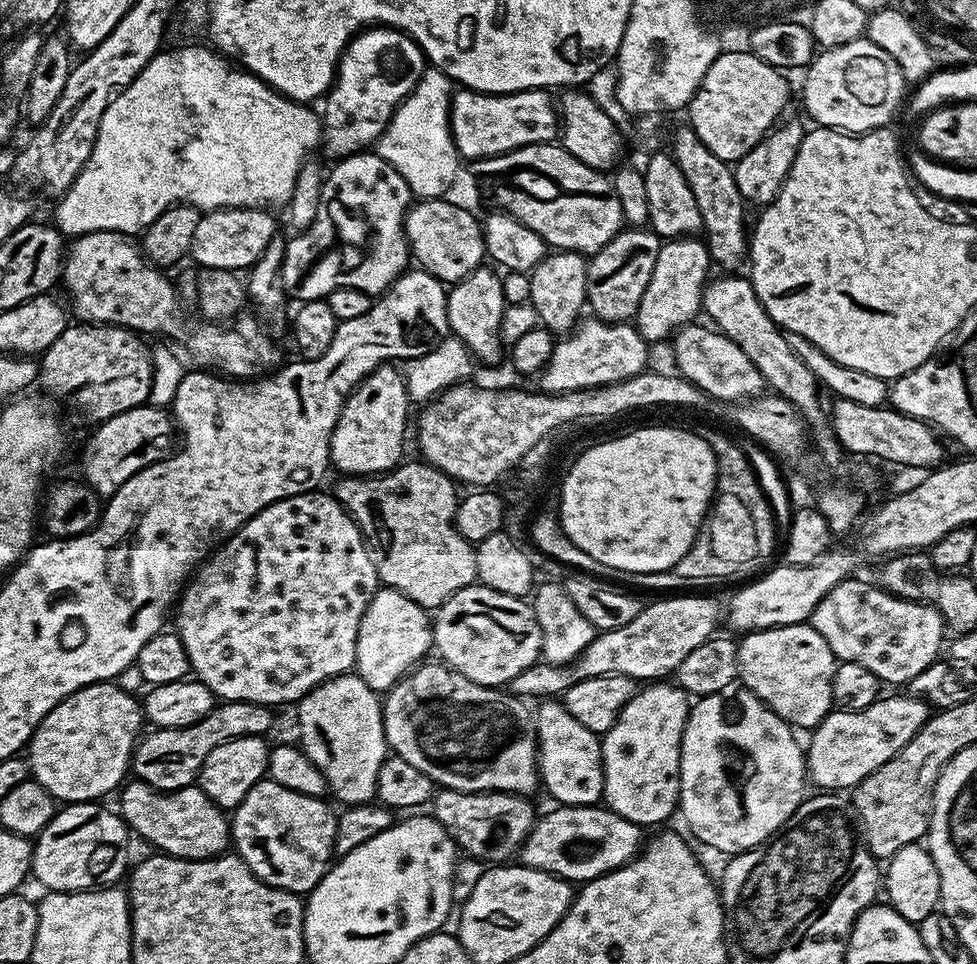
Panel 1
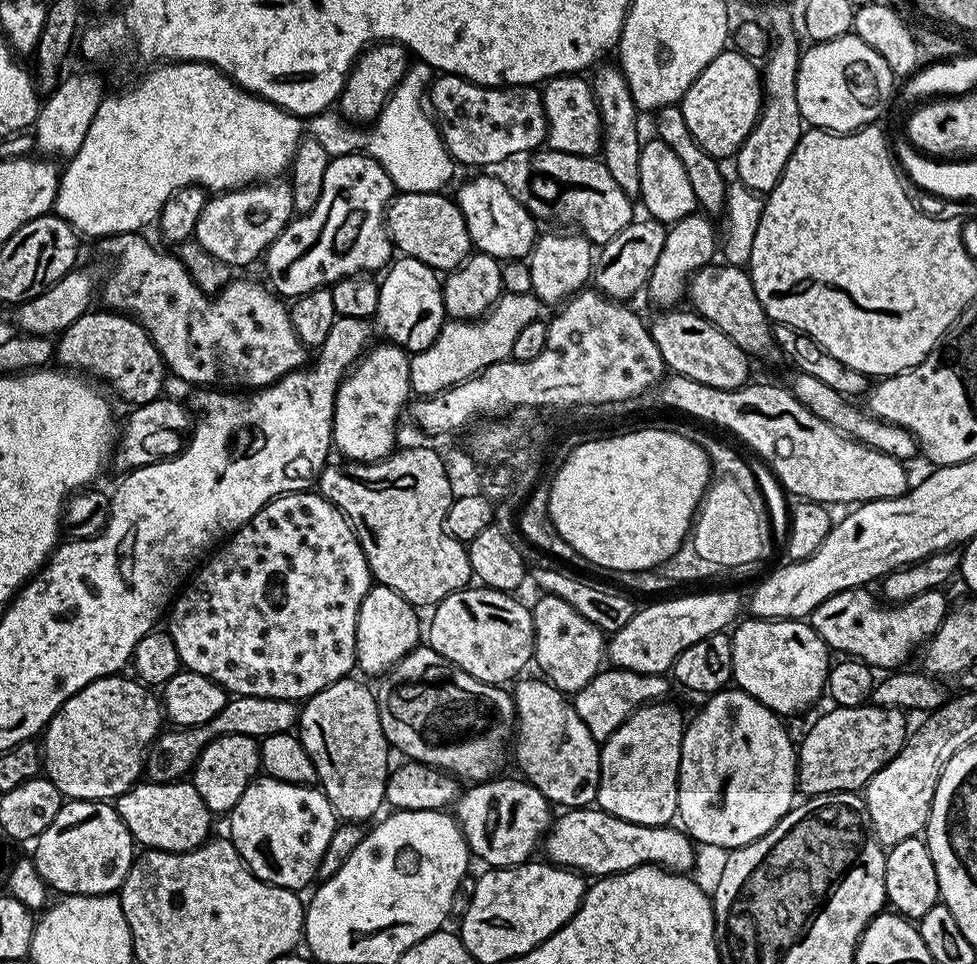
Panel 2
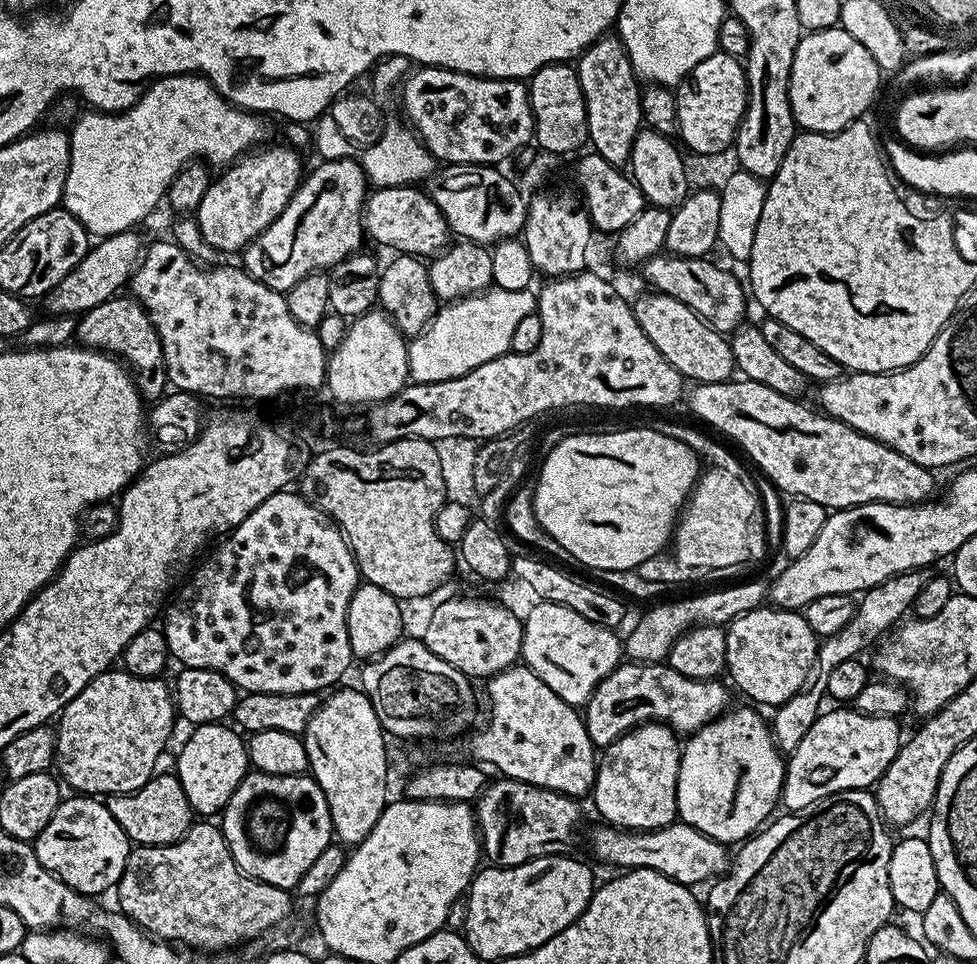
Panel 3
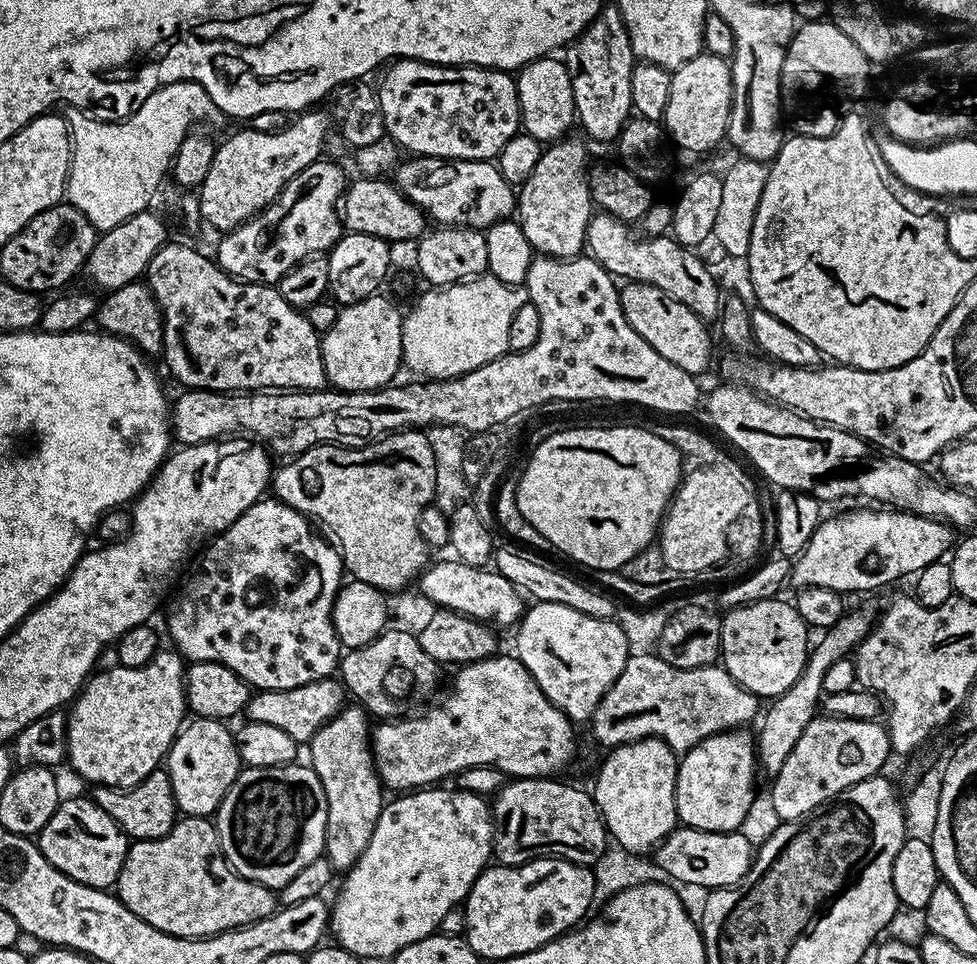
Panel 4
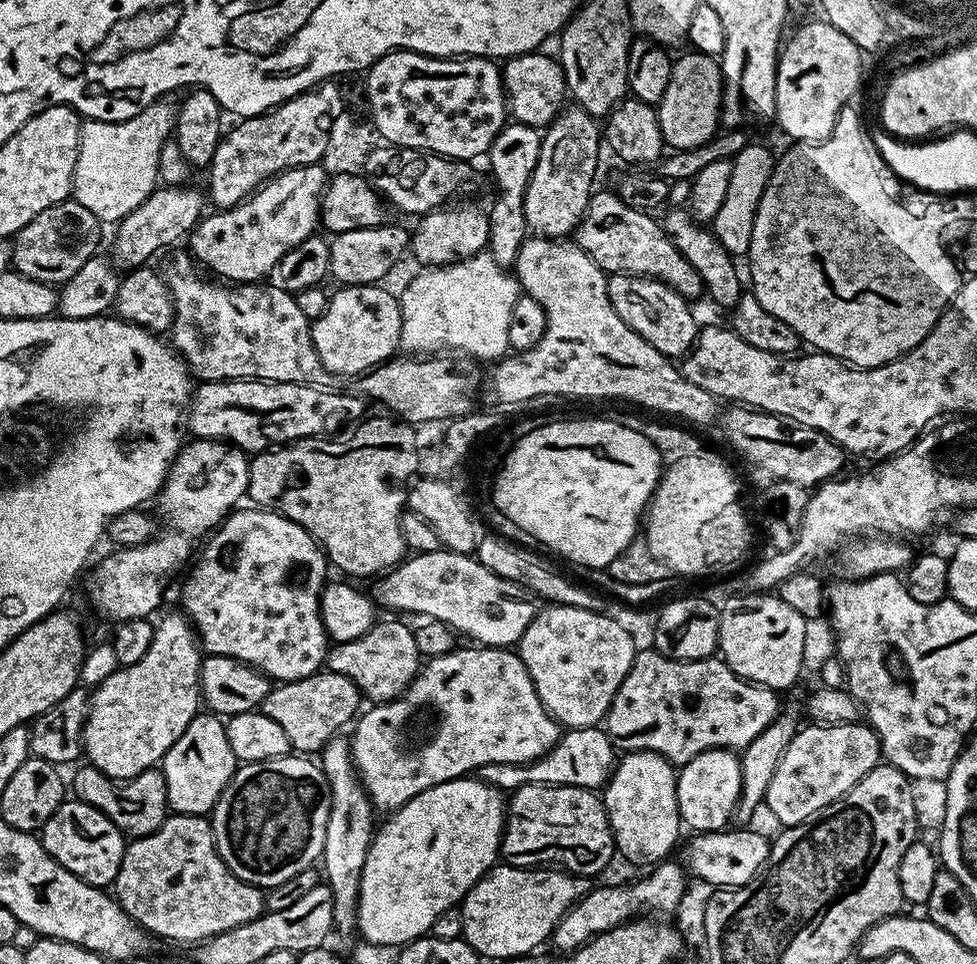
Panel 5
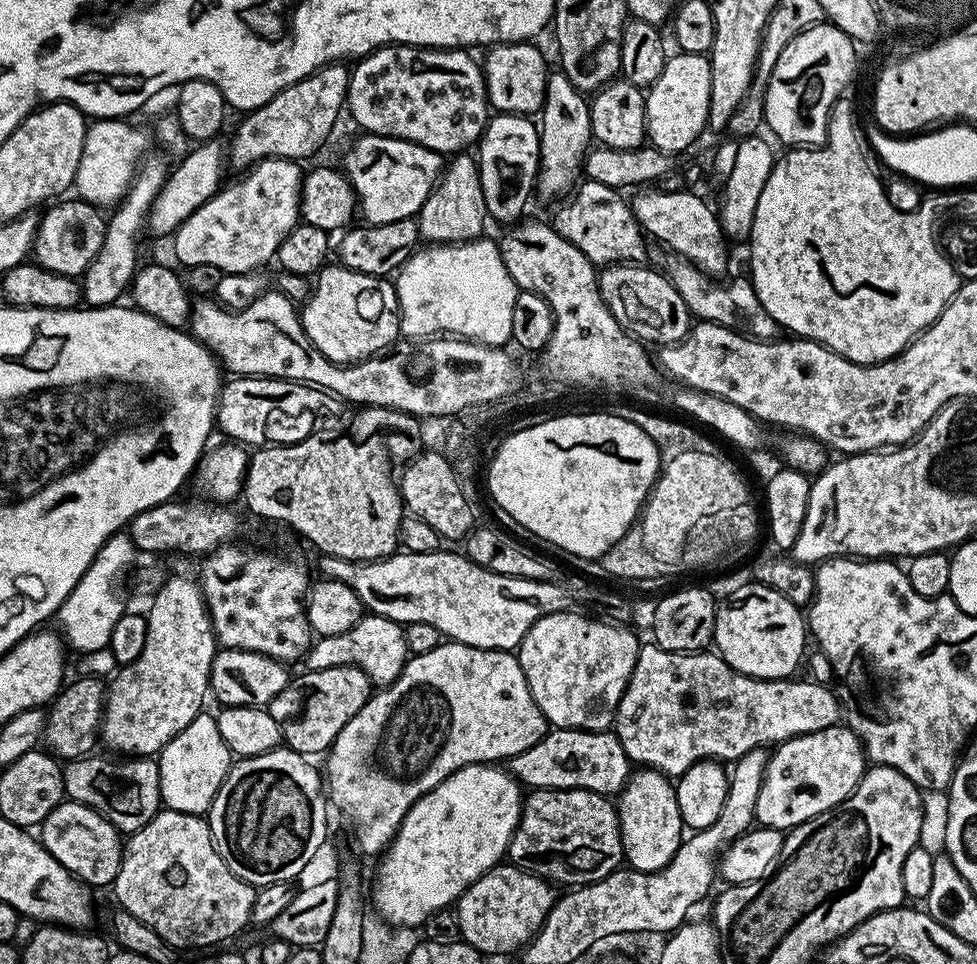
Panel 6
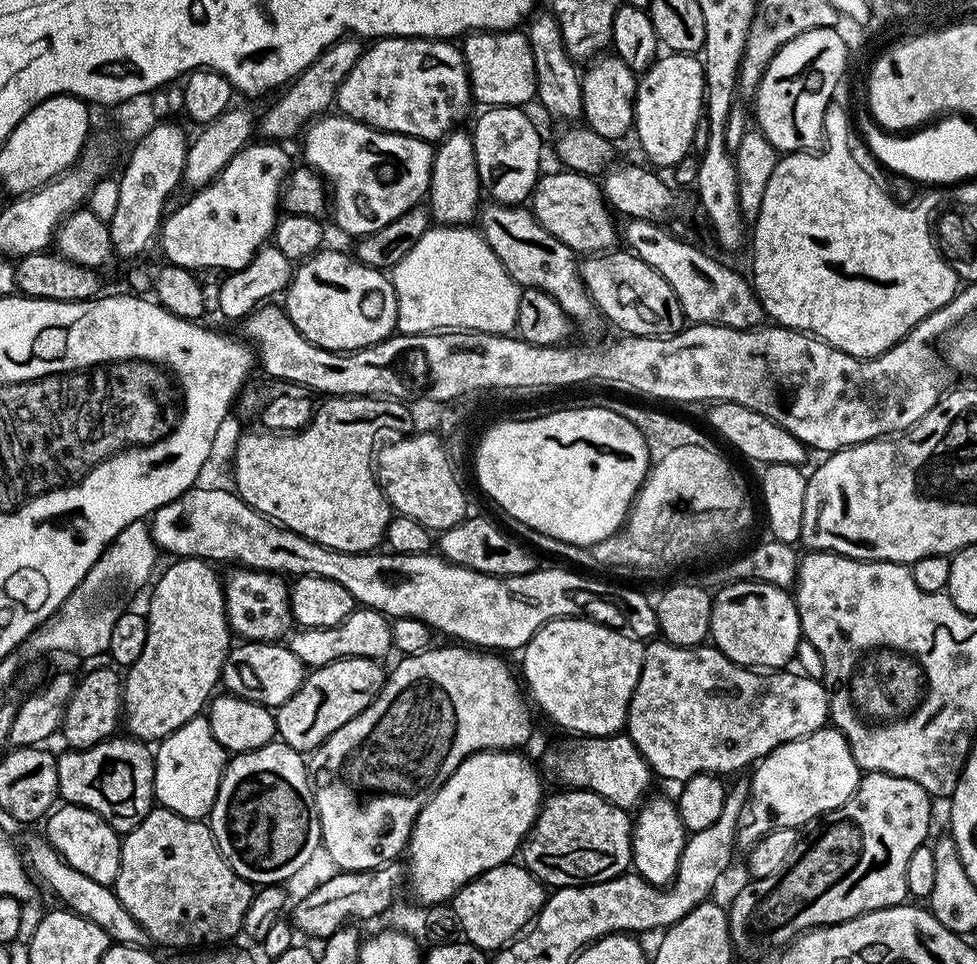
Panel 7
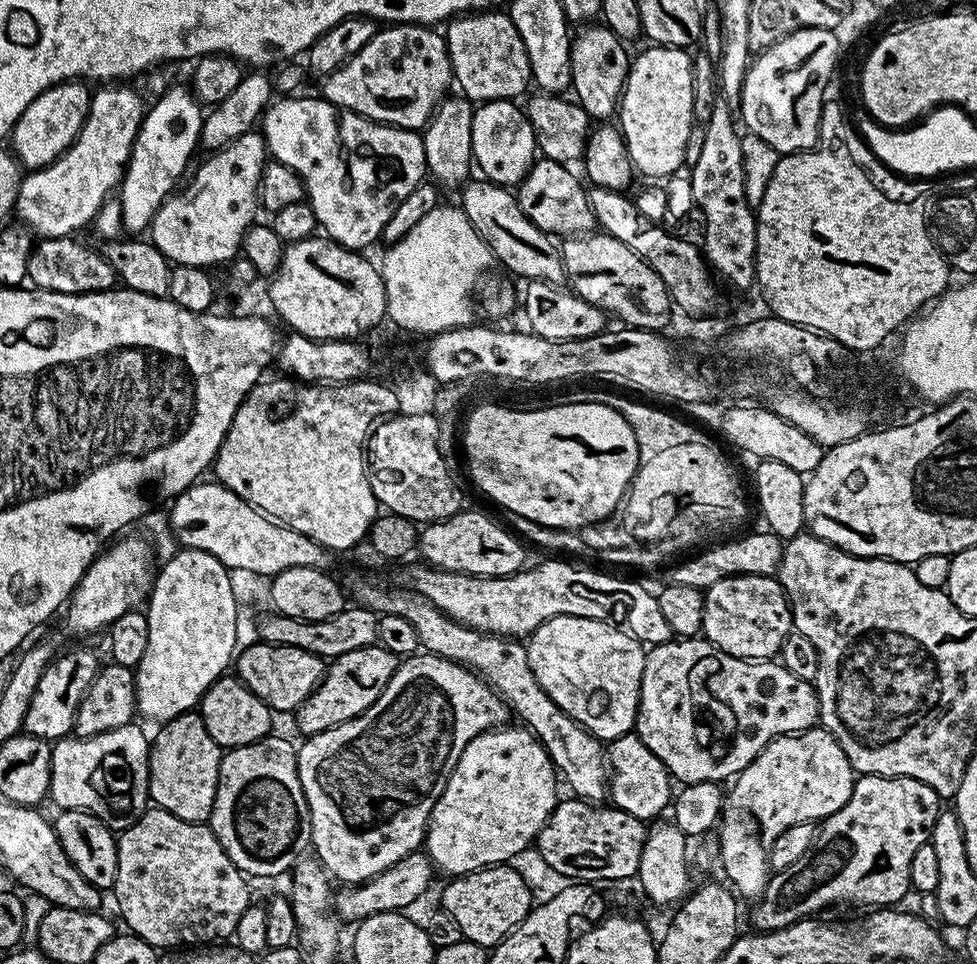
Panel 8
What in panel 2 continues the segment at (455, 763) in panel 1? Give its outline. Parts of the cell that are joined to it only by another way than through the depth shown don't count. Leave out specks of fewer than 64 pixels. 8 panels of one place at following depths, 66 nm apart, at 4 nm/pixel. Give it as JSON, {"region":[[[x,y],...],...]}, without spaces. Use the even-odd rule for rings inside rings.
{"region":[[[417,646],[413,652],[406,654],[393,668],[388,669],[386,675],[381,680],[384,681],[377,687],[375,686],[374,693],[377,709],[380,712],[382,730],[384,731],[385,738],[388,740],[389,745],[391,745],[395,751],[397,748],[397,750],[404,755],[401,757],[434,766],[438,770],[450,773],[451,776],[455,776],[456,779],[461,782],[488,781],[493,779],[493,777],[501,771],[499,768],[504,764],[504,747],[506,747],[507,744],[509,747],[510,741],[514,736],[514,729],[518,724],[514,696],[507,687],[487,684],[478,678],[474,678],[470,674],[466,674],[461,668],[455,668],[446,658],[442,658],[442,654],[438,654],[433,648],[427,646]]]}

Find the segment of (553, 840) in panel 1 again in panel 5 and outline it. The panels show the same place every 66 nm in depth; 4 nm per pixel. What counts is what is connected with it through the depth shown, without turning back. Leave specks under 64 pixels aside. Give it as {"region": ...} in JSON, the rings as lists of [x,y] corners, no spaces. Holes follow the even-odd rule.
{"region":[[[732,826],[719,832],[701,832],[693,835],[693,840],[684,848],[683,867],[693,877],[704,879],[717,889],[737,888],[750,882],[764,868],[770,847],[769,837],[764,837],[752,828],[754,827]]]}

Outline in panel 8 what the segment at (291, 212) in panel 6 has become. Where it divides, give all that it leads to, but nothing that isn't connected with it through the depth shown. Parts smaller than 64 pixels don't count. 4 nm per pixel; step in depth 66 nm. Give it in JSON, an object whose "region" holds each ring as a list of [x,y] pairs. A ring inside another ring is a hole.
{"region":[[[256,130],[247,132],[238,139],[230,141],[225,148],[215,149],[209,156],[212,157],[202,161],[196,173],[195,171],[191,173],[192,181],[188,185],[185,183],[179,191],[169,196],[152,219],[150,243],[176,266],[188,264],[192,268],[207,269],[208,264],[227,265],[237,259],[244,242],[244,235],[257,219],[260,175],[264,172],[264,165],[270,156],[263,135]]]}

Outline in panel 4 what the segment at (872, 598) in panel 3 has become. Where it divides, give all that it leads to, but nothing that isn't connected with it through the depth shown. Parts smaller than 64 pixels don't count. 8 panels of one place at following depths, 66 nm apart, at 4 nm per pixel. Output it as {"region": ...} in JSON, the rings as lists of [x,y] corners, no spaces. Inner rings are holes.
{"region":[[[849,607],[844,615],[834,622],[834,626],[823,629],[819,633],[820,641],[811,645],[808,661],[798,674],[798,682],[790,686],[778,697],[775,697],[769,704],[770,708],[763,713],[764,720],[759,734],[756,734],[757,763],[759,769],[768,775],[768,778],[775,778],[782,765],[789,757],[790,751],[797,745],[798,739],[805,733],[806,726],[817,717],[824,687],[822,678],[826,678],[826,670],[834,666],[834,662],[851,657],[855,653],[856,647],[870,634],[878,619],[877,609],[872,608],[852,608]]]}

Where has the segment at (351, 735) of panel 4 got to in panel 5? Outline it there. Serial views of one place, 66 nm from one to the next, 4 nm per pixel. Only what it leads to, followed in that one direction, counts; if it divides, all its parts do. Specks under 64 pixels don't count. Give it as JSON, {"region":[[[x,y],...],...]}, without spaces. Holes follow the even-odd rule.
{"region":[[[342,736],[332,737],[320,754],[320,765],[329,789],[329,811],[326,842],[323,844],[321,865],[324,864],[325,881],[331,890],[332,923],[335,933],[346,938],[357,931],[357,898],[360,896],[362,870],[372,842],[376,821],[374,806],[355,774],[349,741]]]}

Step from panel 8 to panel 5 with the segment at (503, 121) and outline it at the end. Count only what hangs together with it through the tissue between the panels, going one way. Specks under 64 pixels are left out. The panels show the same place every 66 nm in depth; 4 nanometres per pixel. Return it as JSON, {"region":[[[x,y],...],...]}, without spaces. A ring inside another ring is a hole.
{"region":[[[515,122],[505,123],[504,129],[494,138],[488,148],[486,161],[492,171],[492,184],[496,187],[496,197],[492,200],[492,208],[487,209],[488,222],[491,224],[488,248],[494,262],[506,270],[511,269],[518,258],[518,250],[524,245],[530,229],[524,217],[524,195],[530,182],[530,174],[534,174],[534,166],[540,153],[541,133],[537,129]]]}

